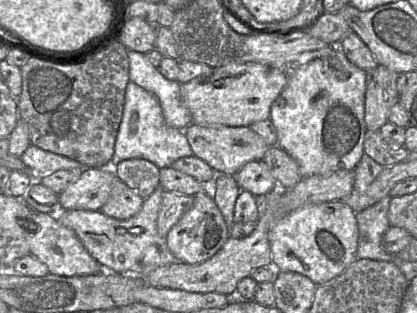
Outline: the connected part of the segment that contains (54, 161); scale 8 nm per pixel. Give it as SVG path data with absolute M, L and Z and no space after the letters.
M31 144L20 156L20 159L35 179L57 170L82 171L85 169L84 165L73 159L45 151Z

